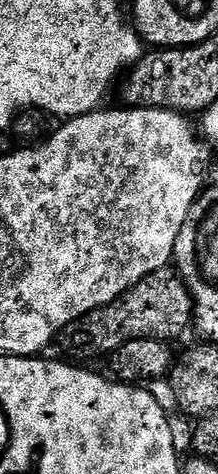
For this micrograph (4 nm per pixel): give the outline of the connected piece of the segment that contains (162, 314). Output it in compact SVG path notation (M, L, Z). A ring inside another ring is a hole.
M171 267L161 268L150 275L146 275L141 282L136 283L124 295L118 297L112 303L90 312L80 322L80 332L74 338L74 350L78 357L86 360L98 358L110 352L117 353L124 344L136 340L172 340L183 334L184 330L194 320L193 293L187 290L187 286L175 269Z

